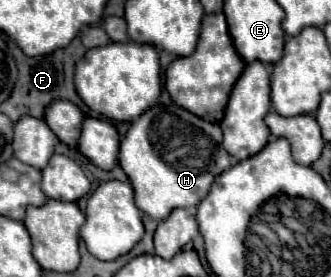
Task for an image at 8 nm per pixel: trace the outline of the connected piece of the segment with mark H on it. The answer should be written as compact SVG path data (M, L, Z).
M157 103L131 123L127 135L121 141L119 165L133 185L135 205L155 221L163 221L175 207L195 207L207 195L213 179L231 167L231 155L223 147L223 135L217 123L199 119L183 107L165 107Z

